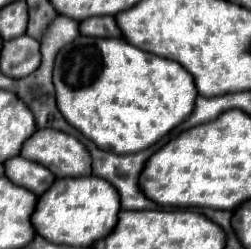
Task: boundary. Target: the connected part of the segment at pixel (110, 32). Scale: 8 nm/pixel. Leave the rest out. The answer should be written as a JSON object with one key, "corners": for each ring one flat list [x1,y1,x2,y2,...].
{"corners":[[110,16,86,18,86,22,80,22,80,30,84,36,90,36,90,38,120,38,122,36,116,20]]}

